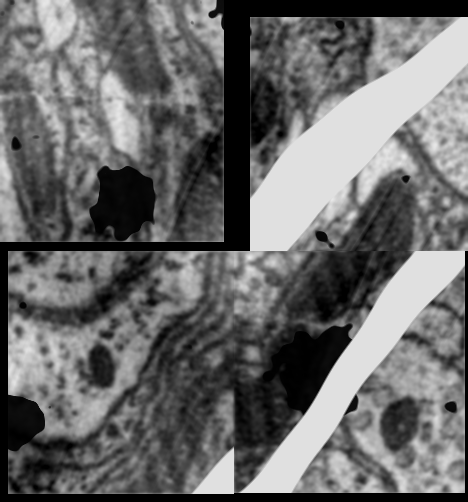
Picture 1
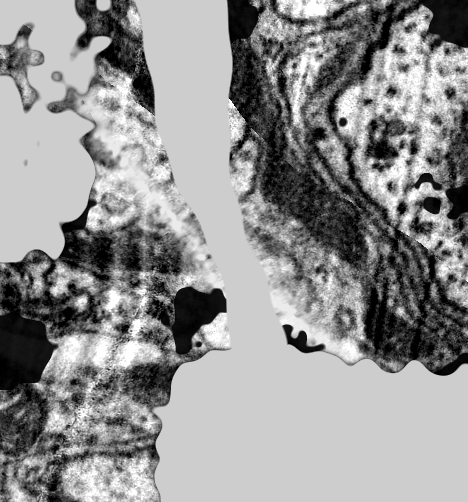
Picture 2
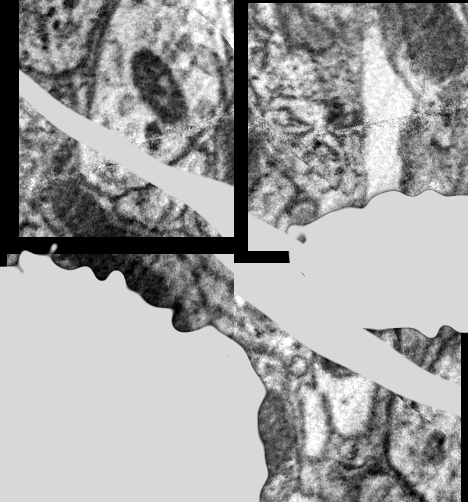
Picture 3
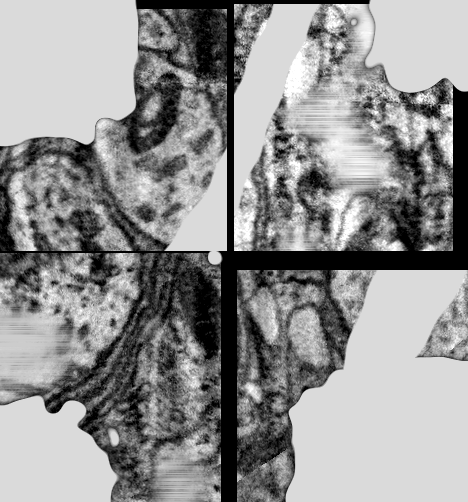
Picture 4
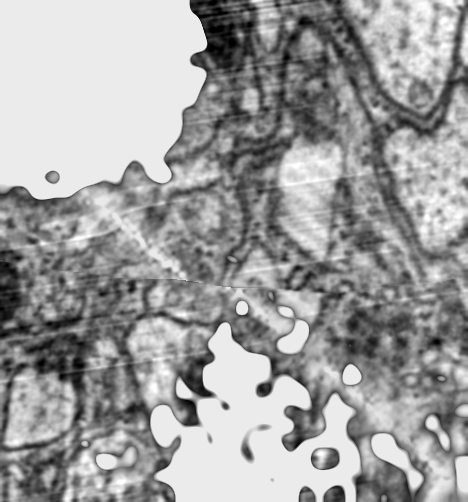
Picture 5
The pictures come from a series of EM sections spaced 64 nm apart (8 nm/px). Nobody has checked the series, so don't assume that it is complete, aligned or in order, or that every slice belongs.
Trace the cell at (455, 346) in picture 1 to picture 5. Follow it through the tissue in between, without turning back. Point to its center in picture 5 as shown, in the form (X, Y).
(182, 293)

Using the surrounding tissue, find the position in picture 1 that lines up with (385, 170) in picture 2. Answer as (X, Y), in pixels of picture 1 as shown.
(116, 352)

